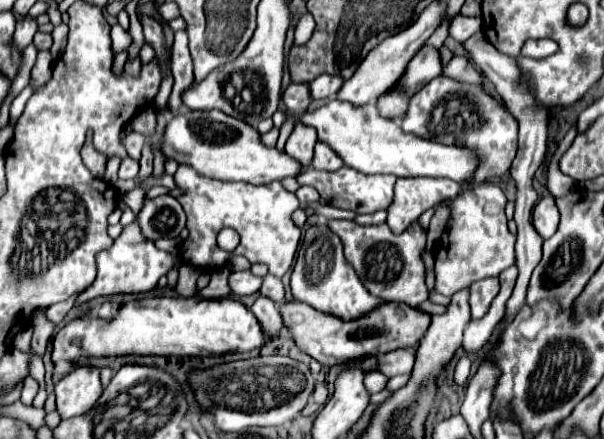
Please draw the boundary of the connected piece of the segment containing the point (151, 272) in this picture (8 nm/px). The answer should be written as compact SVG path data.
M130 224L122 230L122 234L114 240L114 244L104 250L98 252L96 256L96 280L76 298L76 306L90 302L94 298L102 298L102 296L114 296L114 294L140 294L140 292L150 292L156 288L158 280L162 274L168 272L168 268L174 264L174 256L168 252L162 252L154 246L154 242L146 240L140 232L138 232L138 224Z

